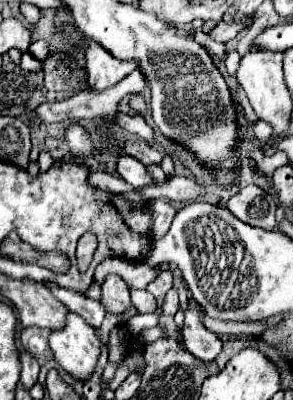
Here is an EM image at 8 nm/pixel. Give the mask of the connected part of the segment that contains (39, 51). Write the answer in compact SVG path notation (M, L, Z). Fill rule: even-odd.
M43 40L33 42L29 47L29 52L38 60L44 60L49 55L47 44Z

